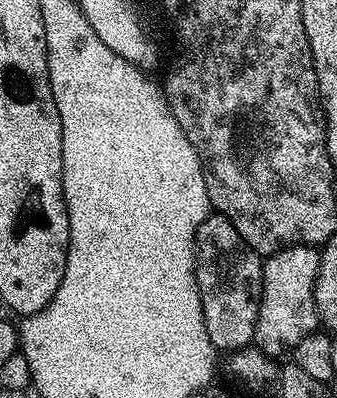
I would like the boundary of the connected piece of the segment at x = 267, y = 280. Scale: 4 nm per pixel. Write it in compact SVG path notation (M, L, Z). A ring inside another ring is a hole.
M291 244L288 248L281 248L264 257L255 344L266 356L280 358L284 352L285 355L292 353L293 347L303 342L307 334L318 331L315 282L320 261L320 251L307 244Z

